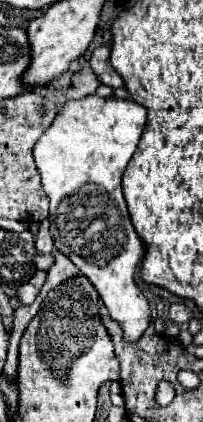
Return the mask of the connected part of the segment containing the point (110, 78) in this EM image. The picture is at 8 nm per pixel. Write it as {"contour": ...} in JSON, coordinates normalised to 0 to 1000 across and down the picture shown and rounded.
{"contour":[[[502,107],[502,111],[473,111],[453,135],[443,135],[443,159],[453,168],[473,173],[473,182],[493,187],[493,197],[552,206],[552,211],[581,211],[581,206],[611,206],[611,192],[601,182],[562,168],[562,159],[542,154],[542,107]]]}

